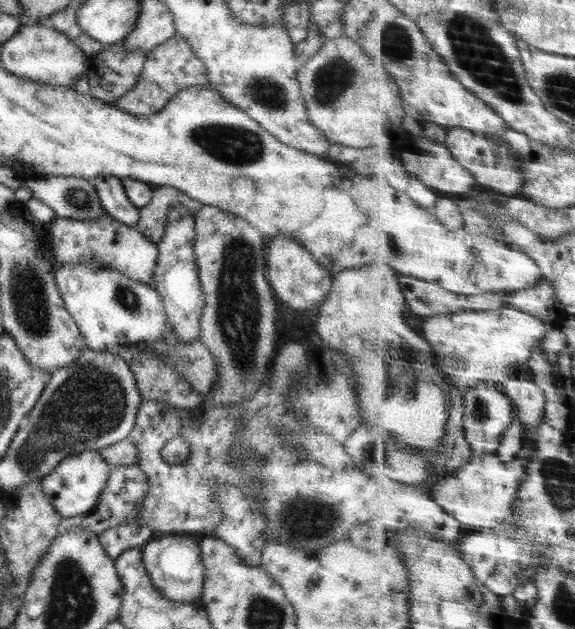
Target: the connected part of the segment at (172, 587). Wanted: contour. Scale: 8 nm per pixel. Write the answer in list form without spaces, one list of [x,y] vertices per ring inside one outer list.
[[[168,534],[149,540],[141,547],[145,571],[149,574],[152,585],[167,601],[173,603],[198,603],[204,588],[205,566],[201,559],[199,541],[188,534]]]

